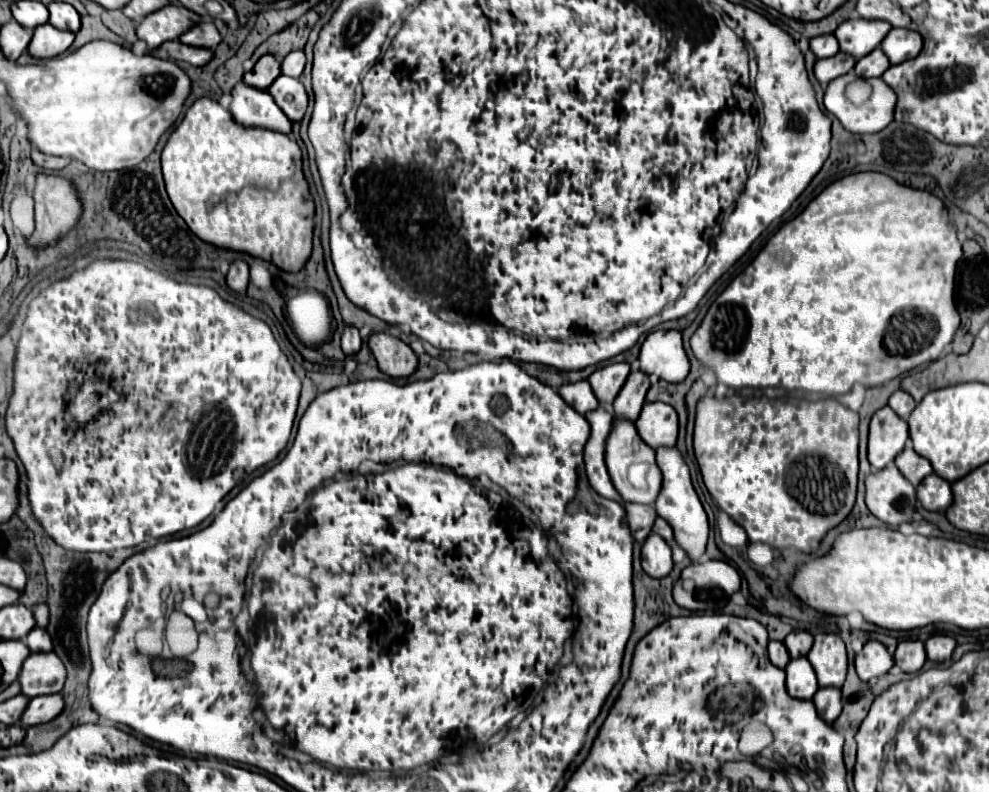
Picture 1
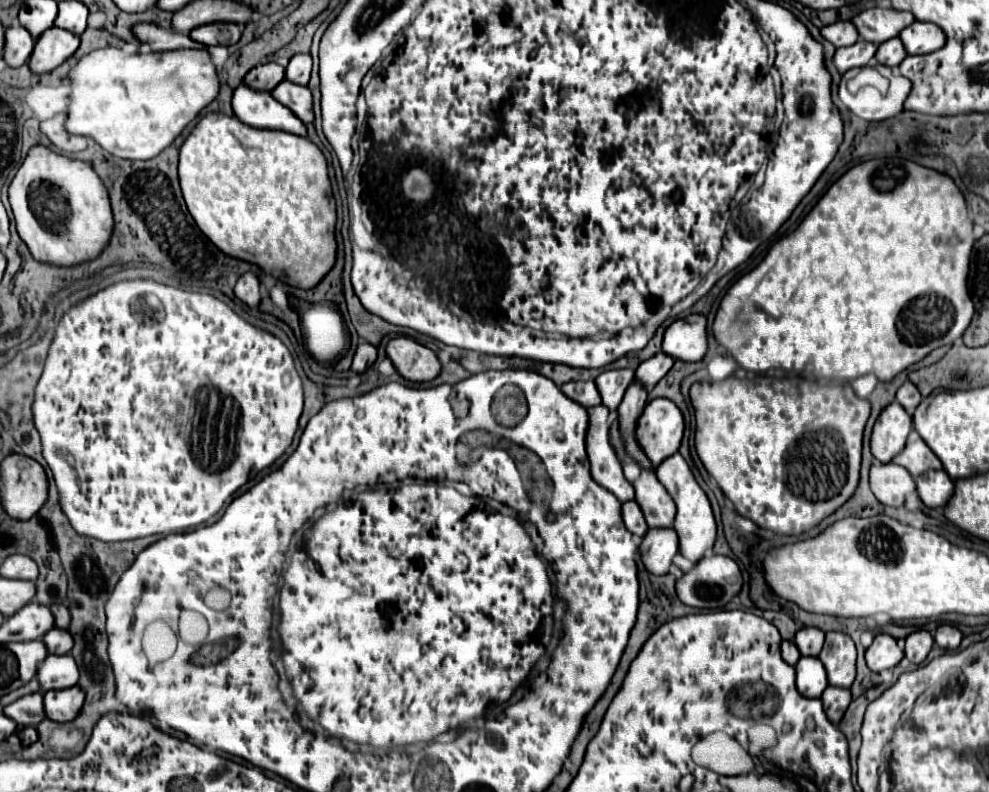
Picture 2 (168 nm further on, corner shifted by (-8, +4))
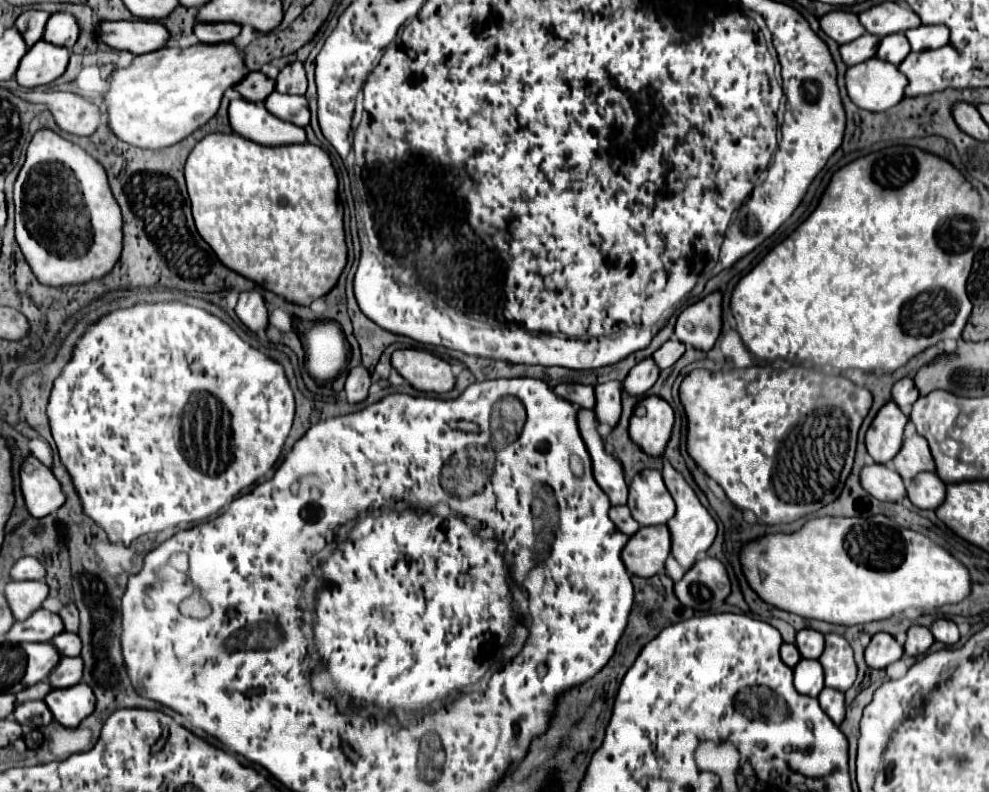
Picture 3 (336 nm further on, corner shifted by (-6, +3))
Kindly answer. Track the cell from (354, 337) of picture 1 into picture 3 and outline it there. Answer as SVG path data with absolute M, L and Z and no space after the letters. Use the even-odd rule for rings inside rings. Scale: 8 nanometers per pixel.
M360 365L360 367L354 367L346 379L346 385L344 385L344 391L346 391L346 397L348 397L348 403L360 403L368 397L368 389L370 389L370 383L372 383L372 377L370 373Z

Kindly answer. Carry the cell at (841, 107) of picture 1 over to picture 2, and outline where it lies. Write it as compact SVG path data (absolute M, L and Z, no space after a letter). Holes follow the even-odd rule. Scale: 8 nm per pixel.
M858 68L848 70L842 76L842 82L838 86L838 98L842 100L842 104L854 112L858 118L868 120L868 122L882 122L888 118L894 118L896 114L902 112L902 104L906 100L906 96L912 90L912 82L900 74L892 74L890 76L890 88L886 92L886 96L882 96L876 88L866 86L862 88L858 94L850 94L846 90L846 82L858 74Z

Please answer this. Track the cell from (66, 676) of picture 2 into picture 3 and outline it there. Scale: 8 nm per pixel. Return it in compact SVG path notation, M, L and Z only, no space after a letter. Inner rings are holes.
M62 657L58 667L50 673L50 685L52 687L72 687L82 681L84 661L80 657Z

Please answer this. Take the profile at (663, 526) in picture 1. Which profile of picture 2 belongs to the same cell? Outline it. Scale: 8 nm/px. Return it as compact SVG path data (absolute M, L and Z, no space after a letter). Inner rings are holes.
M642 472L634 482L636 502L642 506L644 518L650 528L672 528L676 506L666 488L658 482L654 472Z

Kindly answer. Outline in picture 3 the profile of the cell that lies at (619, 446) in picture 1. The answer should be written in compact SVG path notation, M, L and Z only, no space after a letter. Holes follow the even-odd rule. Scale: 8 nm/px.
M652 357L642 359L638 365L634 365L628 373L628 377L624 379L622 387L630 393L630 395L644 395L658 379L660 369L656 367Z

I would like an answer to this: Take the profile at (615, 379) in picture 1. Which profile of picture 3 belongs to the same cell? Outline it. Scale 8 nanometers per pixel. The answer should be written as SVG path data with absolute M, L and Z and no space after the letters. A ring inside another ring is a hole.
M606 381L602 385L596 385L596 419L598 423L606 423L610 427L616 427L620 421L622 405L620 405L620 393L622 383L620 381Z

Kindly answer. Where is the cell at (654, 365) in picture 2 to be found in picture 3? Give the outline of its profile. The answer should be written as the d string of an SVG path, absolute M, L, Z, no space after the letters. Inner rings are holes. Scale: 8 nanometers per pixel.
M668 339L652 357L660 369L666 369L666 367L672 367L682 357L684 349L686 349L684 343L680 343L678 339Z

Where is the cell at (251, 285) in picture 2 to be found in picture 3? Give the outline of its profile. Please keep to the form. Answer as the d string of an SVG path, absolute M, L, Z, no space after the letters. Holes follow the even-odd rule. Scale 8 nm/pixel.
M256 291L240 293L238 305L236 305L236 315L252 333L266 331L266 327L268 327L268 311L266 311L262 295Z

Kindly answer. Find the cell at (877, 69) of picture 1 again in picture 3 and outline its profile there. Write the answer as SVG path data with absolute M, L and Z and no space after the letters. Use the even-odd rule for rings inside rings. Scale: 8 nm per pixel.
M892 33L880 41L876 57L884 59L892 65L900 65L908 53L910 53L910 43L908 43L906 35L904 33Z

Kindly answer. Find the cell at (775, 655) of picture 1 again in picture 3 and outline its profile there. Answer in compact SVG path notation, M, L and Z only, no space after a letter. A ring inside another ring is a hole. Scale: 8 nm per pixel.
M784 643L784 645L782 645L780 657L782 657L782 661L784 661L788 667L794 667L794 665L802 659L800 651L796 649L796 645L790 645L790 643Z

